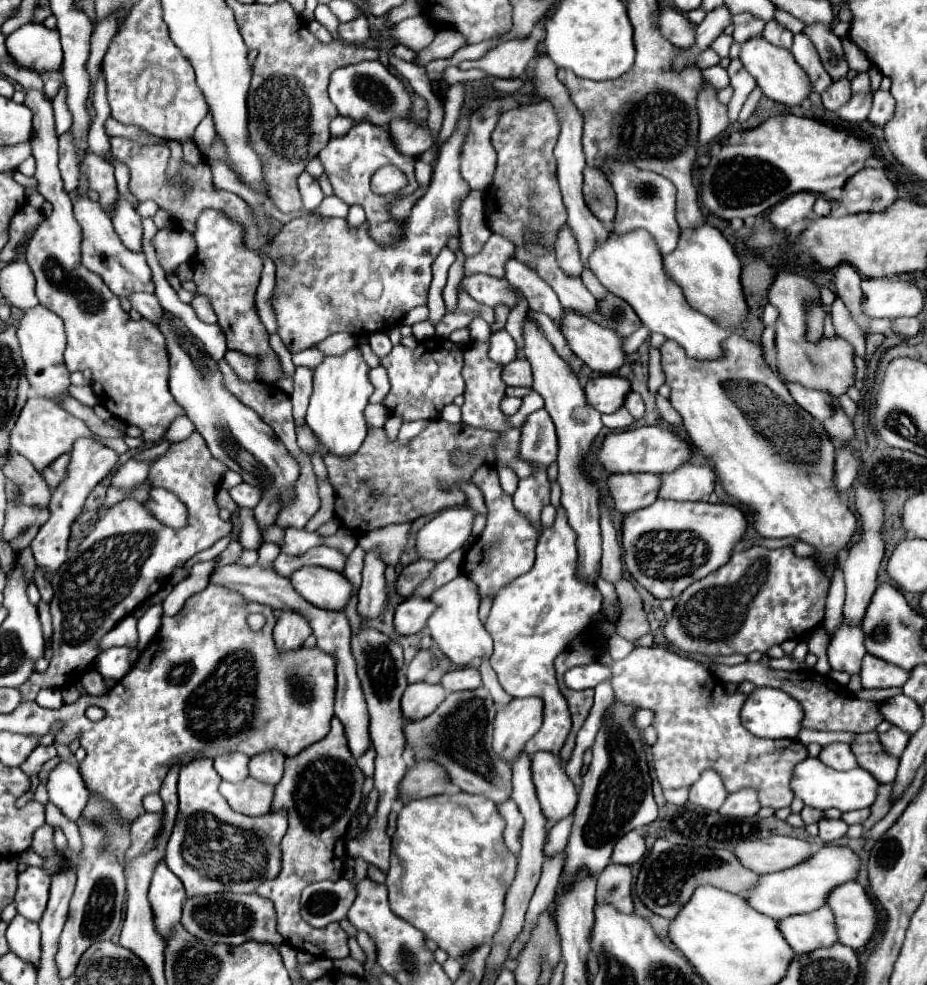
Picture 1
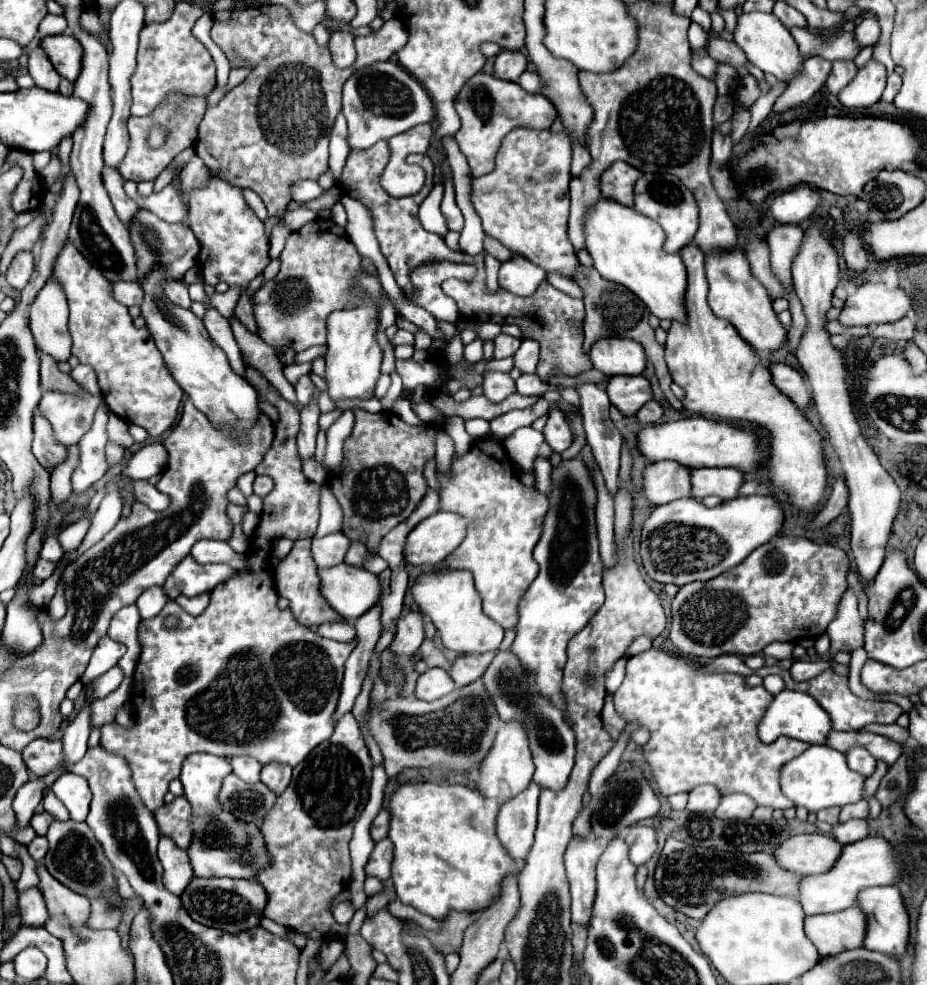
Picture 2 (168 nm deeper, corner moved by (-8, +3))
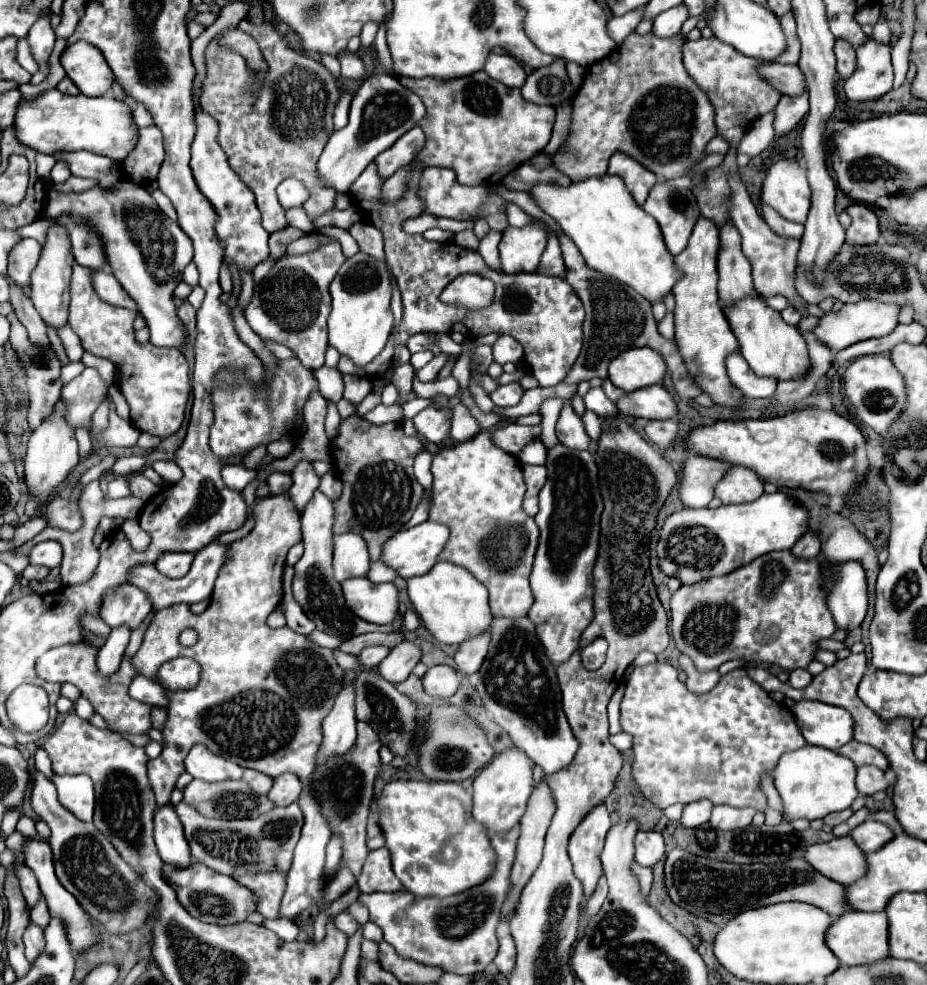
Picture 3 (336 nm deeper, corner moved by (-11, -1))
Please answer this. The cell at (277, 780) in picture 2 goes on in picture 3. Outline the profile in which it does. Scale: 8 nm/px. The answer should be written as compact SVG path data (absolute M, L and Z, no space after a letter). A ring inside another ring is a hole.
M284 773L278 779L274 779L274 785L268 793L268 799L278 807L286 807L286 805L294 803L300 793L302 793L300 779L292 773Z

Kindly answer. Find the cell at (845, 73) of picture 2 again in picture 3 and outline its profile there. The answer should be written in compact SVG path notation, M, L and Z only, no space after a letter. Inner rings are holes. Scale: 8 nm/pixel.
M836 39L836 57L838 57L838 65L836 71L840 75L840 79L848 79L850 73L854 71L856 65L856 53L854 47L850 43L846 43L846 39Z

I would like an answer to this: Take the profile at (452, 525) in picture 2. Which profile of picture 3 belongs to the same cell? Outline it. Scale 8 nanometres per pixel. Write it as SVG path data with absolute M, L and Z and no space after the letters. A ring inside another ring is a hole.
M424 521L416 527L410 527L410 529L404 529L404 531L398 531L394 537L390 537L384 547L382 547L382 555L380 555L380 561L388 567L392 567L400 577L404 579L410 579L410 577L418 577L422 573L428 573L436 561L438 561L438 555L440 551L444 549L448 541L448 527L442 525L442 523L436 523L436 521Z

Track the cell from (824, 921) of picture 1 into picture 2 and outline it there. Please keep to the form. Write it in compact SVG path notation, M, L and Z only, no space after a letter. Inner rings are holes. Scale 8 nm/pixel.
M849 907L837 913L805 917L805 935L817 947L821 957L863 947L865 915L859 907Z

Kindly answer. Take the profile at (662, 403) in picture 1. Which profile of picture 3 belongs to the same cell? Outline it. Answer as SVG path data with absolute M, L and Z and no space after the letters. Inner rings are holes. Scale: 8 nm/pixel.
M556 235L560 241L560 249L562 249L562 257L566 263L566 281L574 287L576 295L580 297L584 309L586 309L586 319L584 319L584 347L580 357L576 359L574 367L570 369L570 375L566 375L566 379L562 379L562 383L554 385L554 387L536 387L536 389L528 389L522 397L522 401L514 407L506 407L506 409L494 409L496 413L500 413L502 417L520 417L520 415L530 415L530 413L538 413L540 405L544 399L548 397L560 397L560 399L570 399L576 393L576 387L580 381L584 379L594 379L594 377L608 377L608 361L614 359L614 355L620 355L622 351L634 349L634 347L652 347L658 353L662 353L666 365L668 365L668 373L672 375L674 387L678 397L682 399L694 399L702 393L702 389L694 383L690 371L686 371L684 359L676 347L674 339L664 339L658 329L656 329L656 319L652 315L652 307L650 301L646 301L640 293L636 293L632 287L606 277L594 269L590 269L586 265L586 261L582 259L578 247L574 245L572 239L568 239L566 235Z

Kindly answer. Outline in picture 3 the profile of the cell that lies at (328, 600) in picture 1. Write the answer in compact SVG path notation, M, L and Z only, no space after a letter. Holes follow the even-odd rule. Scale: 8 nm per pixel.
M354 577L342 583L346 605L360 619L388 625L400 613L400 597L394 583L372 583L366 577Z

